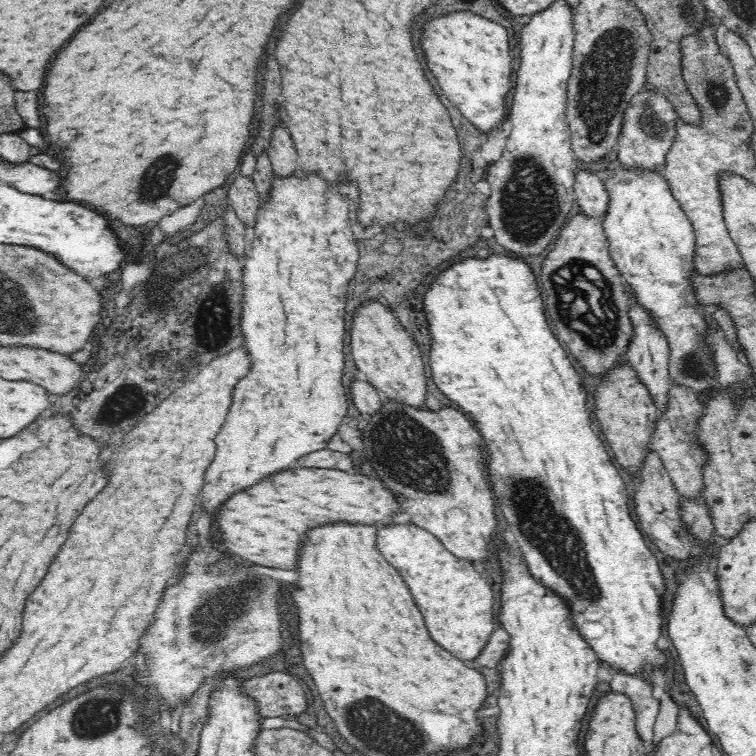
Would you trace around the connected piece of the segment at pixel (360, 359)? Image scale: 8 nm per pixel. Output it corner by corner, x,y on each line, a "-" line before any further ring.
374,299
363,301
356,308
350,332
350,350
355,366
364,372
367,380
394,399
414,408
425,408
426,374
422,353
400,321
386,306

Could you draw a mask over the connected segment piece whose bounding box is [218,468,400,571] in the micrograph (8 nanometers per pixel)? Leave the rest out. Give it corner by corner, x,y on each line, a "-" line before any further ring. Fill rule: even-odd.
298,468
284,470
248,490
236,492
224,502
218,524
224,532
224,544
228,542
230,556
254,562
266,571
296,570
300,562
300,538
308,528
340,520
352,524
392,524
392,514
398,510
400,506
392,492
378,480
356,471

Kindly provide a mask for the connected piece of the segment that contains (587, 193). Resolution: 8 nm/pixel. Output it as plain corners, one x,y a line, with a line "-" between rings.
576,169
574,192
582,213
589,217
603,215
604,218
605,212
610,206
610,197
605,189
605,184
596,173

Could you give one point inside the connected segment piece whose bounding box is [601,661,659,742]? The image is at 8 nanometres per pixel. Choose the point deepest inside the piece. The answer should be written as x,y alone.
639,689

